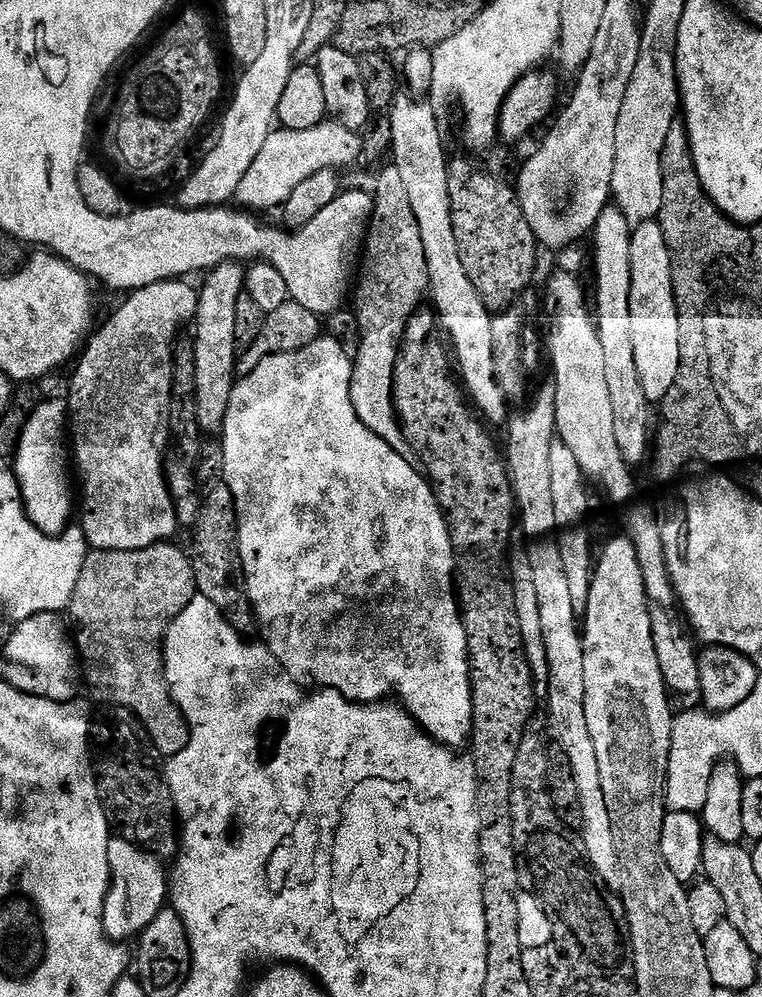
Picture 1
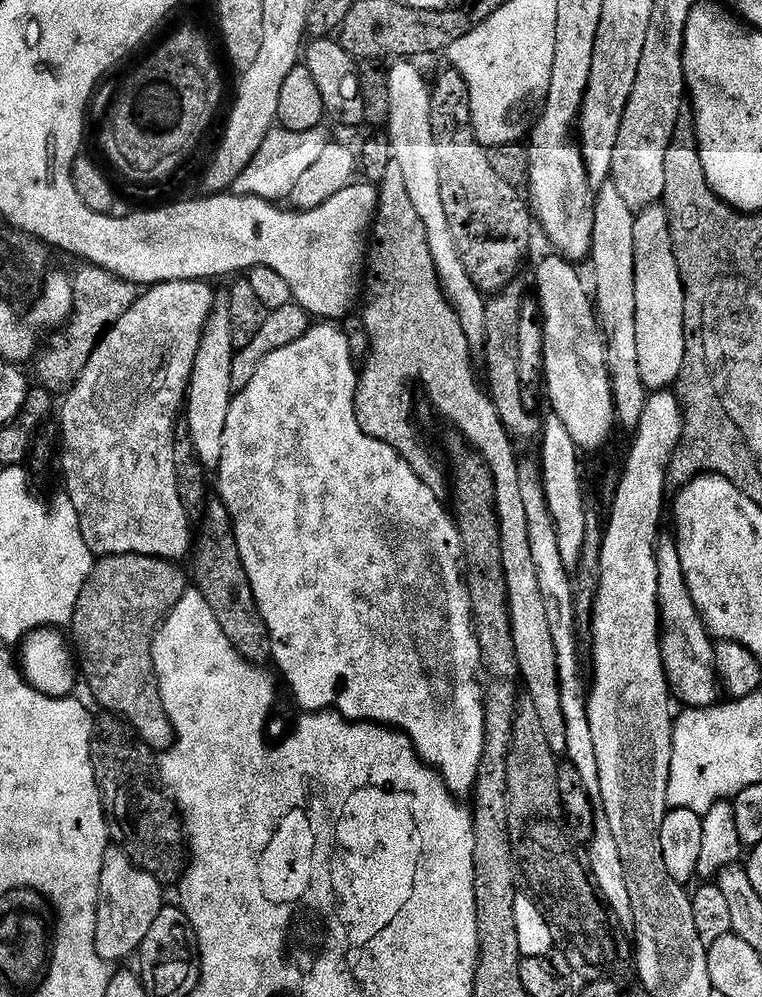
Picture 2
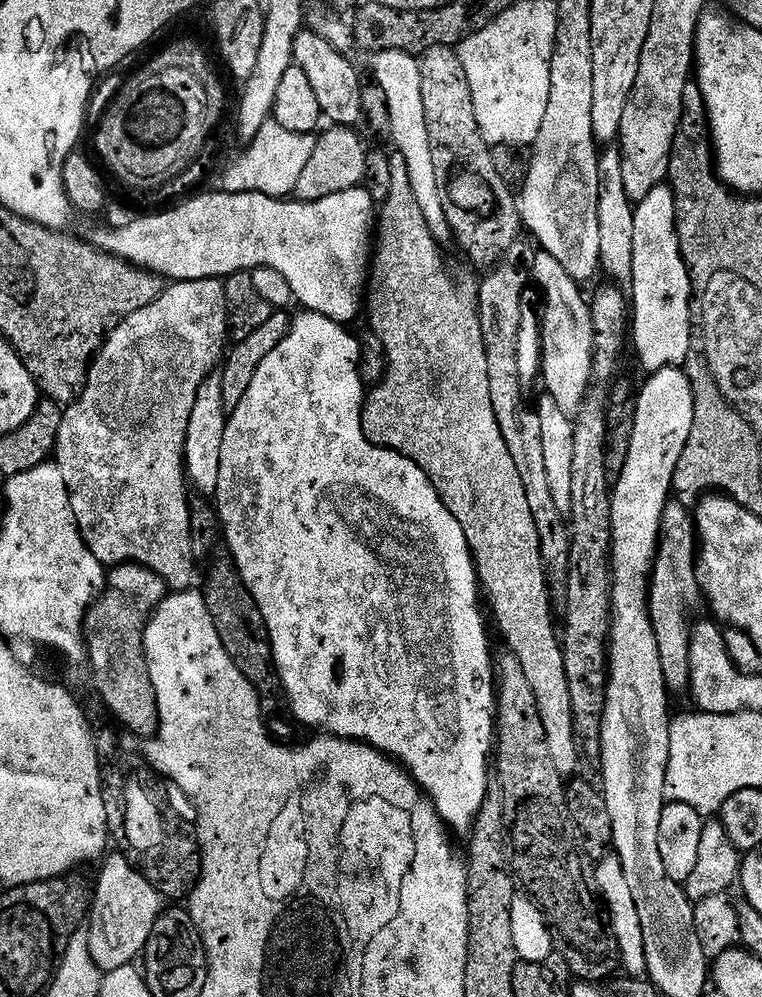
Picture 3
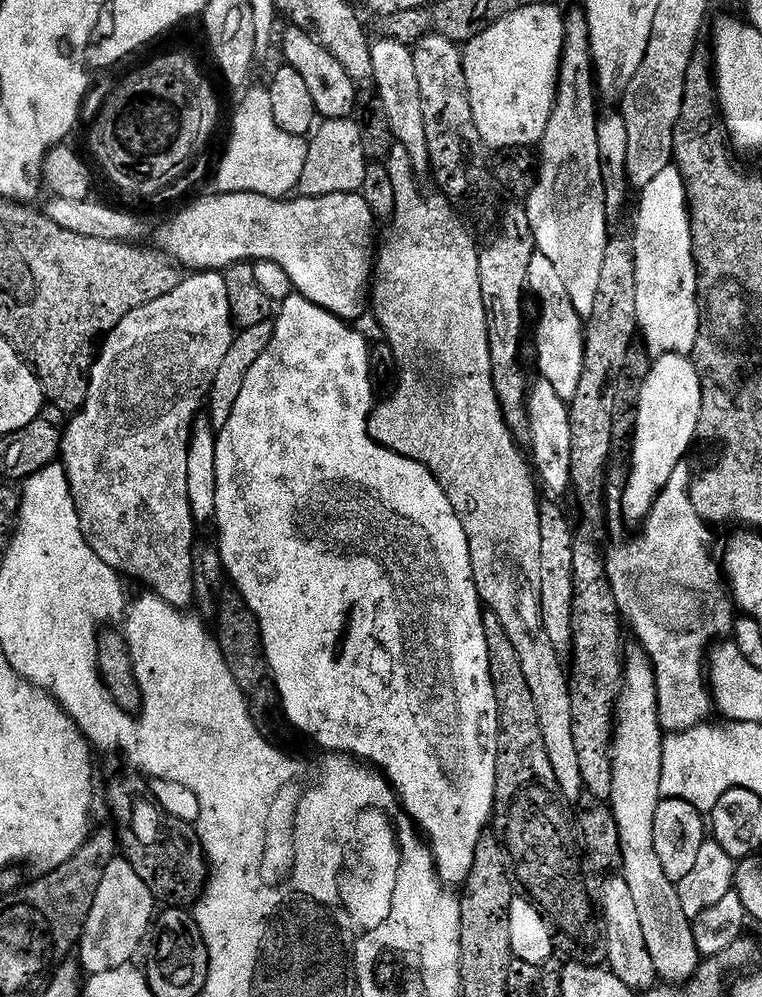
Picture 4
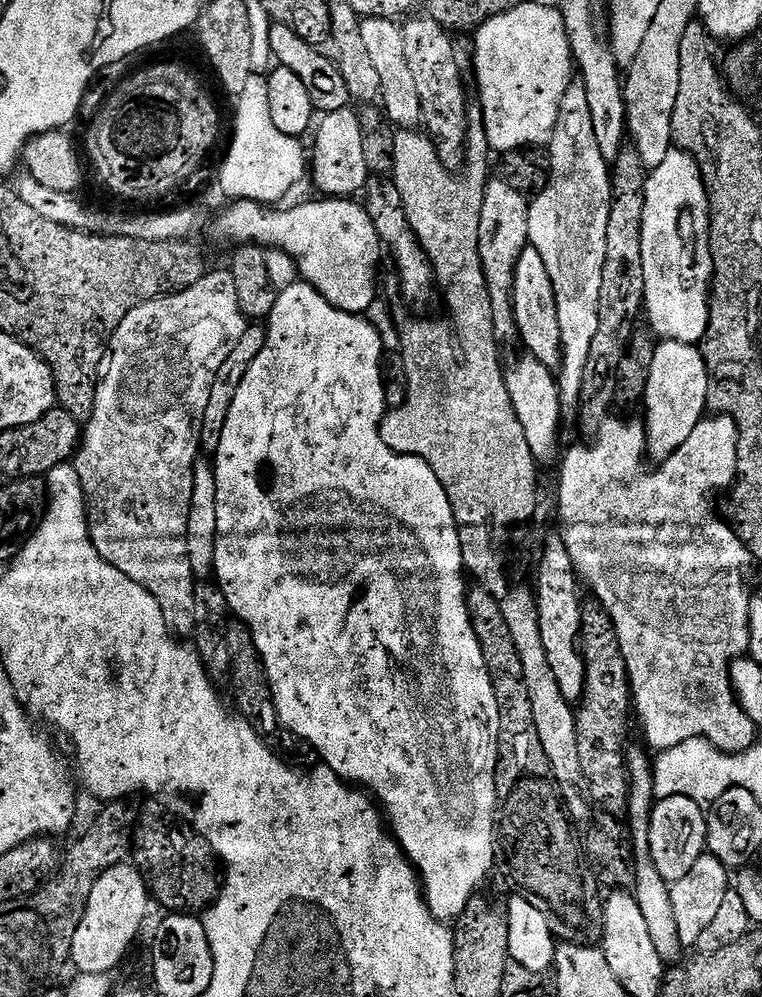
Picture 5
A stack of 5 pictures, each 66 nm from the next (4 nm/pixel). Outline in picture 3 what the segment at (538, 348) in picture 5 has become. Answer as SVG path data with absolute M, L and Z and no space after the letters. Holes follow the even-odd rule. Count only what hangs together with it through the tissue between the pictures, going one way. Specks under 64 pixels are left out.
M537 251L535 260L530 264L530 276L538 287L544 291L544 384L547 395L554 398L566 413L579 412L588 389L592 383L592 359L594 358L594 326L592 325L592 309L586 296L580 293L581 285L562 268L562 262L554 258L550 253Z

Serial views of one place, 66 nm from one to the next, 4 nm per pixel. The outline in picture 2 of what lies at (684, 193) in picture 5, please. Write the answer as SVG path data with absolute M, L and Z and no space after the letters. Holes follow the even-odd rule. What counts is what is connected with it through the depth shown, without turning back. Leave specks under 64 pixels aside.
M663 206L643 209L634 222L634 302L636 303L636 325L638 326L638 367L642 369L642 382L649 390L668 390L680 379L680 371L684 365L684 287L678 270L678 262L674 258L674 246L670 242L670 222L668 212Z

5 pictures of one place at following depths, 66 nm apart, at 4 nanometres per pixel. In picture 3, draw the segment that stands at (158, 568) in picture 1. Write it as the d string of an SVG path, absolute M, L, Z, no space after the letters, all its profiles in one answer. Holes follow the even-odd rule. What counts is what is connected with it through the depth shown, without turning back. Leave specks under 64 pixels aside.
M118 564L107 573L106 587L84 617L84 644L88 647L87 667L92 667L92 680L100 700L121 720L123 727L137 738L151 738L160 728L158 698L154 694L154 682L150 682L150 670L144 649L144 631L149 618L170 589L163 578L141 564Z

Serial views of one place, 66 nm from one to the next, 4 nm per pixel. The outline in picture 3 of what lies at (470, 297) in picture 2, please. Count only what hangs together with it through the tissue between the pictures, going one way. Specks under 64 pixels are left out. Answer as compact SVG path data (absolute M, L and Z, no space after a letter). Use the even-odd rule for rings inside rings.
M386 50L375 53L372 64L374 82L382 86L386 94L386 102L390 106L390 141L396 147L395 151L406 162L406 170L410 174L410 186L414 189L414 198L418 198L418 206L430 226L436 240L441 242L453 239L450 226L446 222L446 210L442 210L442 197L438 194L438 174L434 174L434 157L430 151L430 134L426 131L426 109L422 106L422 74L420 61L413 53L402 50Z

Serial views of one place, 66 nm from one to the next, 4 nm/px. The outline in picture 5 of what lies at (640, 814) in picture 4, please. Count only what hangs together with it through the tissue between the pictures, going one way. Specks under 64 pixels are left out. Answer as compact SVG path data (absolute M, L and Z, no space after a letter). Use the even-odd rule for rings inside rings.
M632 746L626 752L628 761L626 828L630 833L634 853L634 895L638 906L642 906L642 915L646 918L646 926L650 930L650 939L654 942L654 950L658 950L658 954L665 962L676 962L681 959L682 945L678 938L678 925L674 922L674 908L670 906L672 889L662 878L662 874L658 874L658 866L654 866L650 854L650 818L656 794L652 777L653 761L650 756L648 760L647 754L649 755L649 753L643 747L640 748Z

